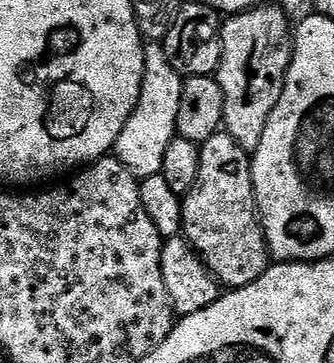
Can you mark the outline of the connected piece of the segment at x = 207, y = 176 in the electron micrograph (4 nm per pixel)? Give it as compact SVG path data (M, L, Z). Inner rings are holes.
M226 130L214 132L201 145L197 182L182 202L181 235L224 289L249 286L271 267L273 257L267 251L267 239L255 210L251 156Z

